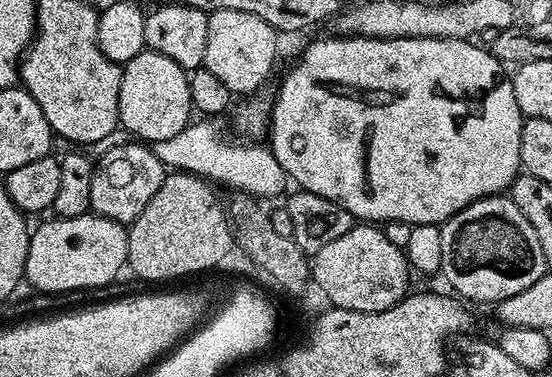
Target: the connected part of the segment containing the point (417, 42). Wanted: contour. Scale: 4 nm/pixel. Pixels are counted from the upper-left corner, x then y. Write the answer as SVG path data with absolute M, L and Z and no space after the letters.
M344 35L336 37L340 39L316 39L304 51L304 56L293 65L288 71L288 76L284 79L284 84L280 87L280 96L277 97L276 103L270 107L270 146L274 157L278 157L278 165L282 165L282 169L287 173L289 180L297 188L309 191L310 193L318 193L318 197L326 197L333 199L338 205L342 205L350 214L353 220L367 221L373 225L383 225L390 221L406 221L413 225L426 225L434 223L442 225L451 215L458 213L462 209L469 207L474 201L485 199L491 195L499 195L507 192L511 188L512 182L516 176L521 174L520 166L520 146L522 145L522 125L524 124L525 115L518 109L518 97L514 97L514 89L512 88L512 80L504 71L505 64L492 56L491 50L487 46L481 45L472 39L435 39L434 37L402 37L401 39L367 39L365 35Z

